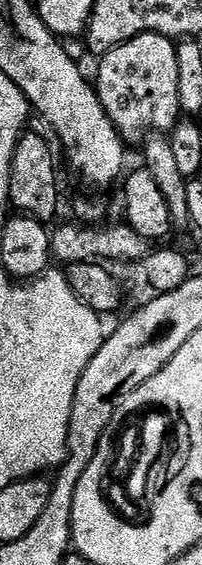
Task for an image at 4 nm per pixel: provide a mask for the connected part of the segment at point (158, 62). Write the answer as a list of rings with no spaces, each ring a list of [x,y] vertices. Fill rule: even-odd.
[[[140,34],[99,59],[100,71],[94,77],[96,94],[125,143],[143,143],[153,132],[171,132],[180,122],[176,47],[173,39],[161,34]]]

